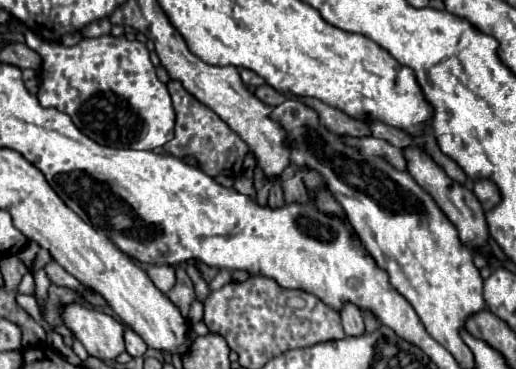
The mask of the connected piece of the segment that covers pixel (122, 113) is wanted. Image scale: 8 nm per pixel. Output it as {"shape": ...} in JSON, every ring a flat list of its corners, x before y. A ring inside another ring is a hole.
{"shape":[[26,31,26,45,42,55,38,101,70,115,72,123,96,143,128,149,156,149,172,139,174,109,166,85,156,77,148,47,126,37,80,39,72,47,50,43]]}

